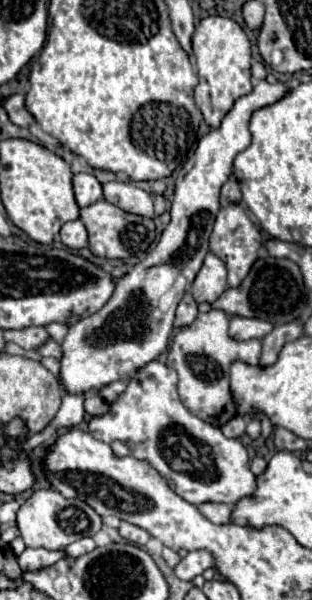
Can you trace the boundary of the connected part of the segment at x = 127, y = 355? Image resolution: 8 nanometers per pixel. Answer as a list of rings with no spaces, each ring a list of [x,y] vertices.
[[[267,80],[257,82],[251,94],[247,94],[235,102],[233,110],[227,114],[227,118],[223,118],[221,126],[211,130],[207,136],[203,136],[199,140],[197,150],[193,152],[193,156],[183,164],[183,168],[177,174],[175,196],[173,196],[173,204],[171,204],[171,222],[163,230],[157,246],[139,264],[135,264],[135,268],[131,272],[127,272],[123,278],[117,280],[117,286],[115,286],[111,298],[107,300],[107,304],[101,310],[79,320],[77,324],[73,324],[69,328],[69,332],[61,344],[63,368],[59,370],[59,380],[63,382],[65,392],[87,394],[91,390],[99,392],[101,388],[105,388],[107,384],[111,384],[115,380],[129,382],[141,368],[145,368],[149,362],[157,360],[167,350],[177,304],[181,302],[183,294],[191,288],[195,274],[199,272],[199,266],[203,264],[203,258],[209,252],[209,236],[211,236],[215,216],[219,212],[219,190],[231,174],[231,166],[233,166],[235,156],[251,144],[251,134],[247,128],[249,118],[255,110],[269,106],[271,102],[277,102],[285,92],[287,92],[287,88],[281,82],[277,82],[277,84],[269,84]]]

